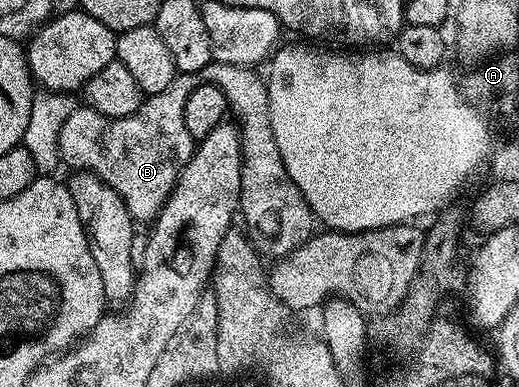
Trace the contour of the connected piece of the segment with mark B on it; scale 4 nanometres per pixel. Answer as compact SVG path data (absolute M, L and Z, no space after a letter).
M212 60L198 74L176 73L165 92L144 97L137 112L124 118L104 118L90 106L80 105L69 120L65 120L65 128L61 130L60 159L66 165L68 162L75 166L71 168L87 169L98 174L103 182L109 184L109 188L118 192L136 223L150 223L158 218L167 197L175 189L179 173L195 153L196 139L191 138L185 128L185 100L189 100L189 92L193 92L193 88L205 82L213 84L221 88L234 121L244 131L251 130L249 154L255 157L255 202L250 203L249 209L255 214L255 234L250 240L254 242L259 238L254 243L259 254L272 254L272 259L278 260L312 237L316 233L317 222L305 213L301 192L297 184L293 184L281 160L271 127L267 84L264 75L257 71L250 66Z

